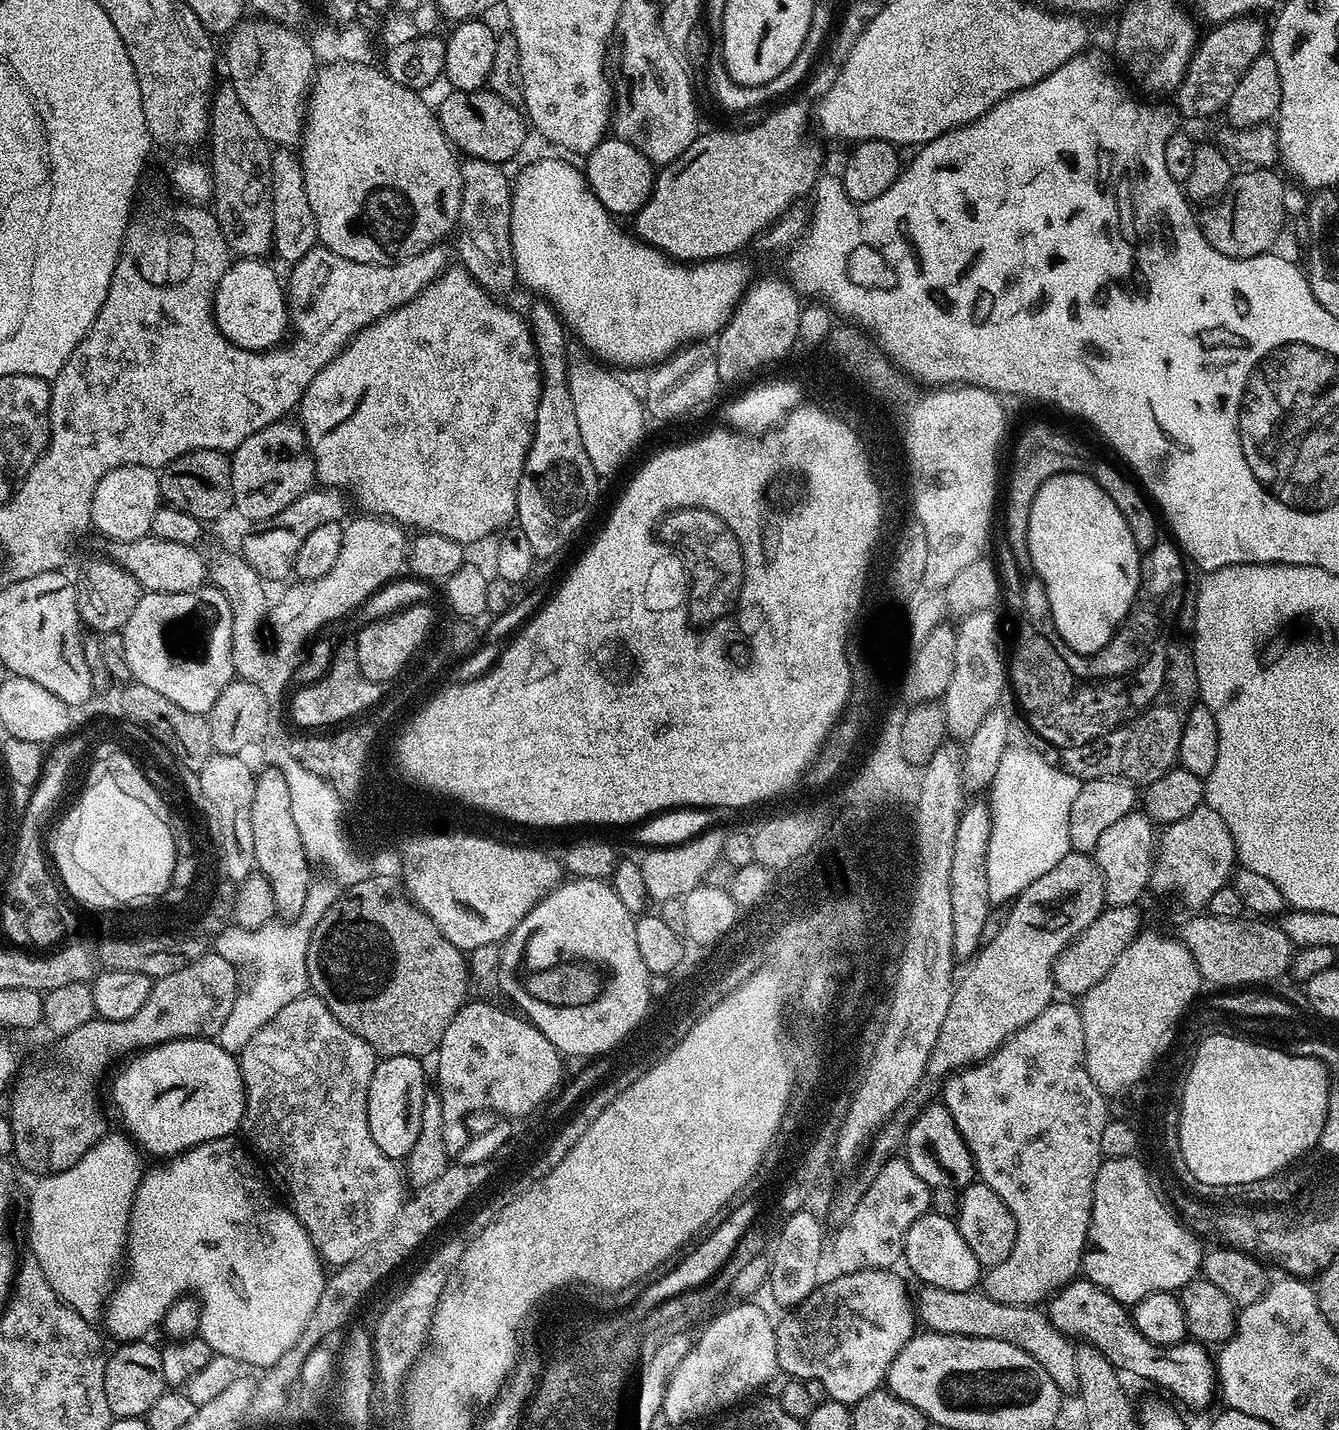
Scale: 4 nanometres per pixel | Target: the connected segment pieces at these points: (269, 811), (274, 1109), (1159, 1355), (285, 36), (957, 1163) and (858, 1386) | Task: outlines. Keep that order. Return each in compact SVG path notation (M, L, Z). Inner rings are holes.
M272 766L257 775L252 821L256 855L254 864L270 882L270 890L274 890L277 917L295 918L302 906L306 906L308 887L304 884L304 871L310 867L310 856L304 851L298 826L294 826L294 814L290 810L290 786L286 786L286 778L279 767Z
M309 994L278 1010L246 1042L238 1059L244 1083L243 1139L261 1161L268 1160L269 1166L280 1175L292 1212L310 1234L321 1261L328 1266L350 1261L374 1238L390 1230L406 1199L401 1165L378 1150L378 1142L374 1142L368 1125L366 1102L370 1078L374 1078L378 1063L377 1052L358 1034L346 1030L330 1014L323 998Z
M1077 1278L1050 1297L1046 1304L1050 1322L1063 1336L1076 1342L1093 1344L1117 1368L1144 1380L1153 1380L1166 1388L1176 1400L1188 1408L1204 1408L1218 1392L1216 1366L1209 1349L1195 1342L1158 1348L1134 1326L1129 1309L1118 1303L1106 1290L1087 1278Z
M267 18L241 19L227 37L228 49L222 56L228 59L227 79L232 82L243 109L258 128L259 134L272 146L296 146L301 143L306 127L306 101L318 71L313 48L295 27L284 28L283 23Z
M943 1102L928 1104L907 1125L902 1145L903 1159L907 1160L910 1170L922 1178L929 1188L950 1187L963 1190L973 1183L976 1167L972 1164L972 1155L958 1134L958 1126L954 1126L954 1118L950 1118L950 1110L946 1110Z
M875 1268L836 1274L833 1280L825 1279L775 1325L777 1369L793 1380L813 1379L822 1382L829 1400L849 1406L881 1387L887 1381L890 1366L894 1358L898 1358L902 1346L906 1346L906 1342L910 1342L918 1332L913 1297L910 1292L908 1296L903 1278L894 1273L892 1270Z

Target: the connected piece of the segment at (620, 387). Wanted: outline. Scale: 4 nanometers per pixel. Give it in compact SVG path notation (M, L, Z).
M572 356L568 362L568 389L574 402L574 415L578 418L578 434L582 434L582 446L590 457L596 475L607 478L620 468L620 463L635 450L644 436L646 405L628 384L623 384L612 372L587 364L580 356Z

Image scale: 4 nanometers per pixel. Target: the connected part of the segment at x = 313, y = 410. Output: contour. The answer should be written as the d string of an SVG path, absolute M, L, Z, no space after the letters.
M448 266L420 296L406 302L366 326L317 374L298 405L298 423L304 429L304 442L316 464L316 480L323 487L343 490L364 514L387 517L405 529L420 528L421 533L442 534L465 546L476 544L488 535L499 533L517 519L518 482L524 477L524 460L532 445L532 421L540 401L540 359L532 341L528 321L512 308L507 308L487 292L462 266Z

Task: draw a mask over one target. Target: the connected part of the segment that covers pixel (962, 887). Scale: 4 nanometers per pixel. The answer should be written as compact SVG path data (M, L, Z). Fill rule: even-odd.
M987 803L970 804L960 814L954 838L954 862L950 866L950 914L954 918L952 950L957 957L966 956L965 958L976 956L981 947L982 926L986 923L990 909L986 886L986 850L990 842L992 813L989 812Z

